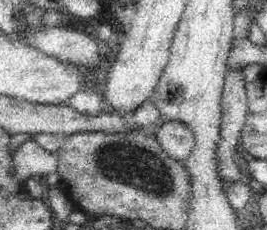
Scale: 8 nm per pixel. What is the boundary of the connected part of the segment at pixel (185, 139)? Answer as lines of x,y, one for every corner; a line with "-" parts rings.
168,120
155,131
155,138
172,159
182,163
186,161
195,146
192,130
178,120

